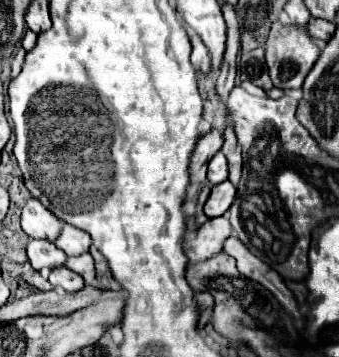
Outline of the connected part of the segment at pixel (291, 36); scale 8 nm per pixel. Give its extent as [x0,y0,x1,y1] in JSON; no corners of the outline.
[265,20,319,90]

